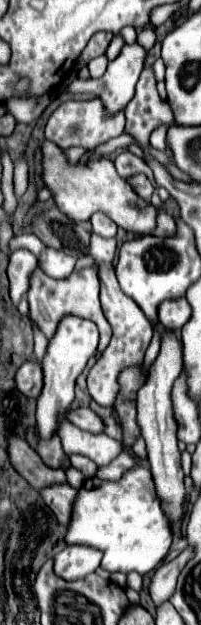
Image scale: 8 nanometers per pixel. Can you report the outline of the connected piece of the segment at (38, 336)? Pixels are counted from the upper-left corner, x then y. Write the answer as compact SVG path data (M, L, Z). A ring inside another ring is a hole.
M32 324L32 328L33 328L33 332L34 332L35 358L38 362L41 362L45 356L46 348L48 345L48 339L34 324Z

